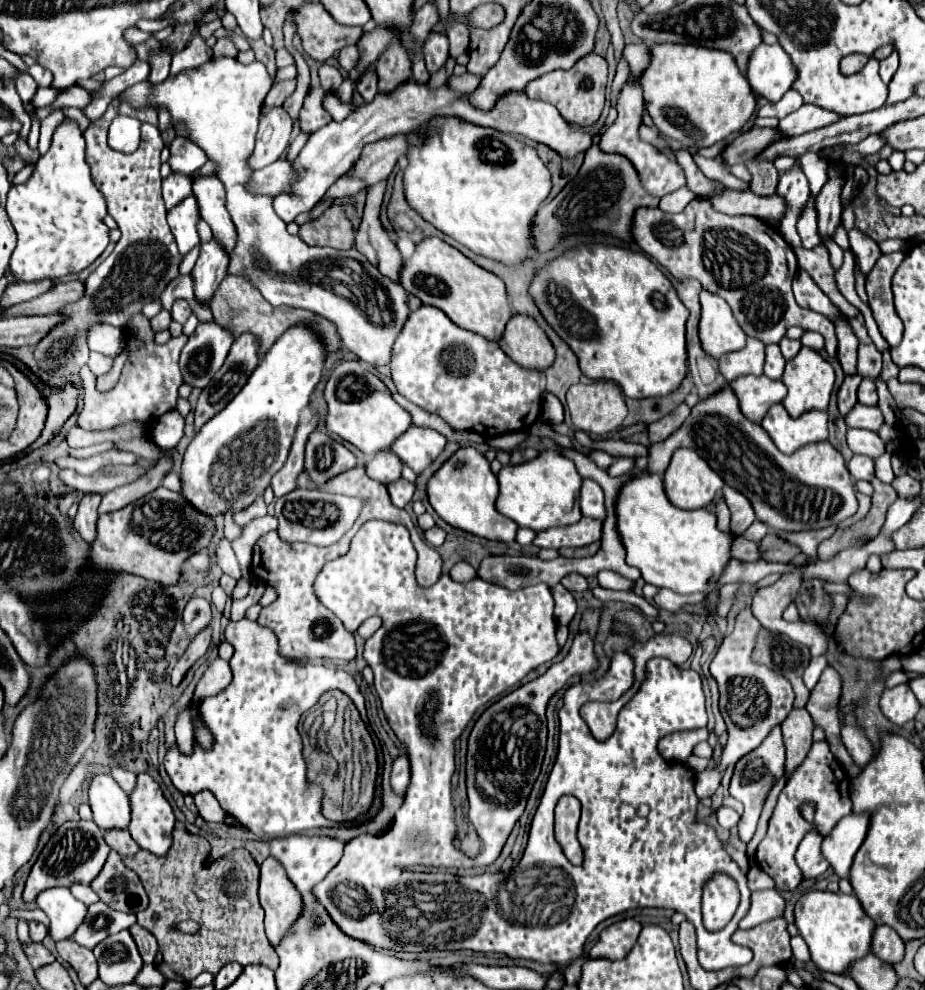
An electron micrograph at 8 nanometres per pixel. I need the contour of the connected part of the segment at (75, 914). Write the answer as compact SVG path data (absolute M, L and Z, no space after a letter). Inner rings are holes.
M68 887L46 889L36 897L36 903L50 919L50 935L54 941L68 939L86 917L86 905Z

